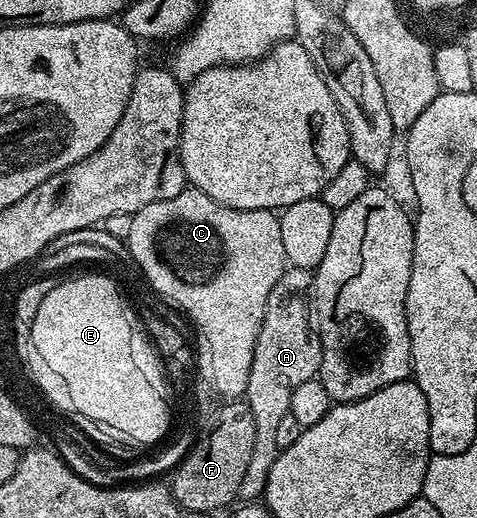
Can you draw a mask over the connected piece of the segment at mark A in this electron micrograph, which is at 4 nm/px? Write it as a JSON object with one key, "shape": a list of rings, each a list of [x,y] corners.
{"shape":[[[291,266],[284,269],[281,280],[277,280],[277,284],[273,284],[273,292],[269,292],[261,332],[257,336],[257,344],[253,348],[253,368],[249,368],[249,384],[245,395],[249,412],[253,412],[253,420],[257,424],[257,433],[253,439],[253,456],[249,456],[249,468],[245,468],[245,480],[241,480],[241,488],[238,493],[240,499],[255,500],[262,495],[269,480],[269,468],[273,468],[280,452],[277,444],[277,427],[281,419],[291,412],[291,390],[305,384],[305,380],[314,378],[319,373],[321,348],[318,337],[313,333],[313,310],[308,299],[307,302],[303,299],[306,294],[308,297],[312,290],[312,271]]]}

